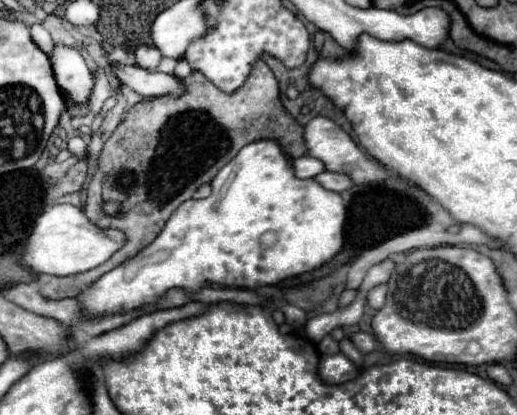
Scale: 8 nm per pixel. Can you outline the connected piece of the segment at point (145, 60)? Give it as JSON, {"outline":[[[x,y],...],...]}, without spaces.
{"outline":[[[149,45],[137,47],[135,57],[137,57],[137,65],[143,67],[143,69],[149,69],[149,71],[157,69],[159,63],[161,63],[161,59],[163,59],[163,55],[159,53],[159,49],[157,47],[149,47]]]}

